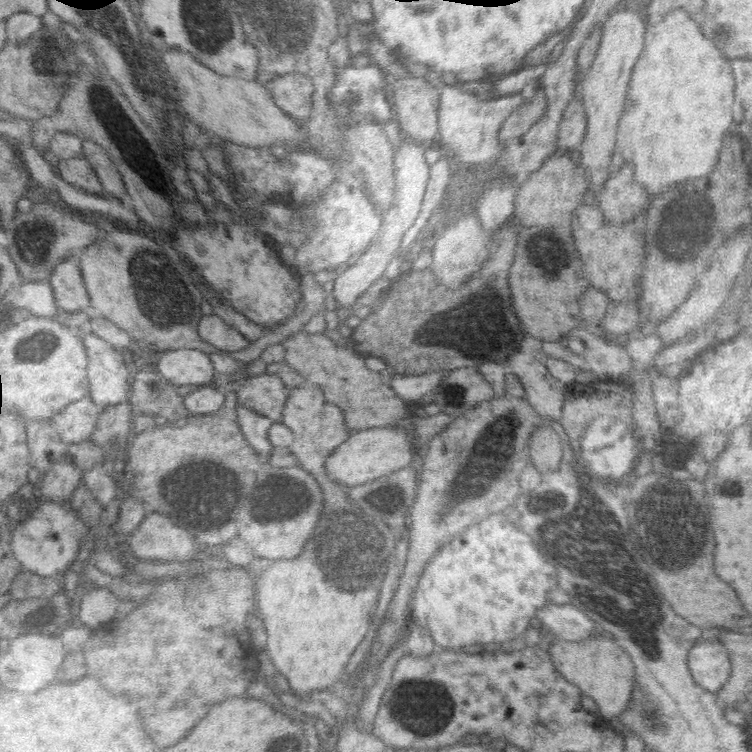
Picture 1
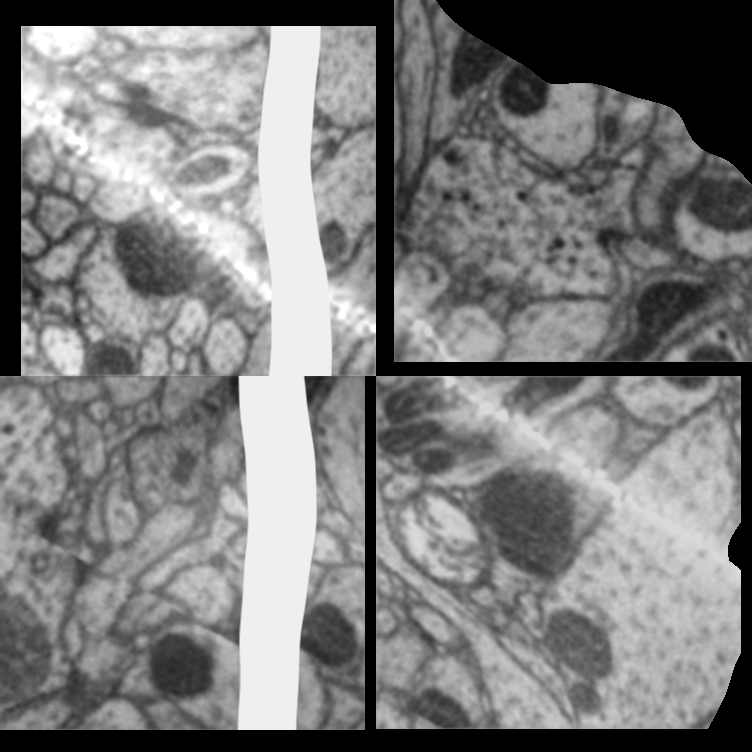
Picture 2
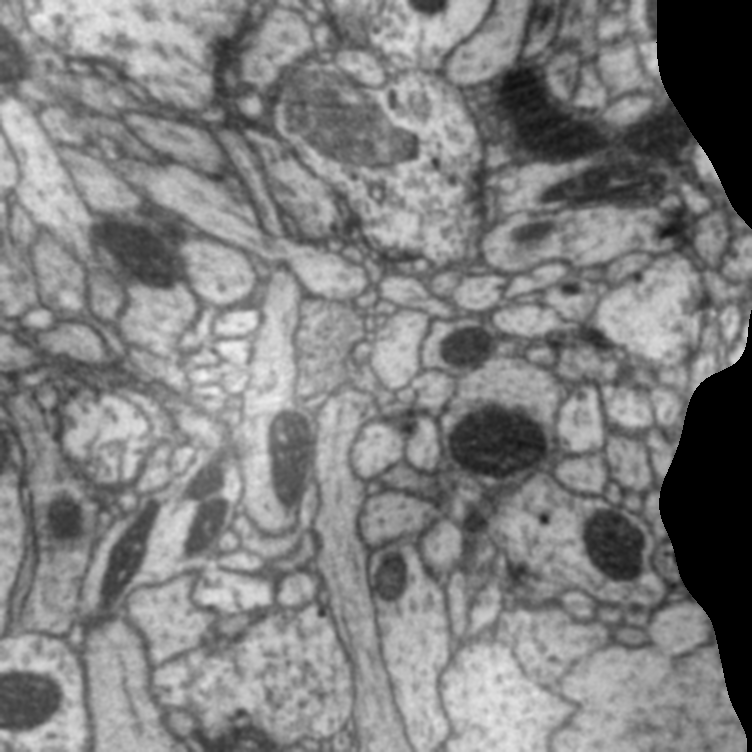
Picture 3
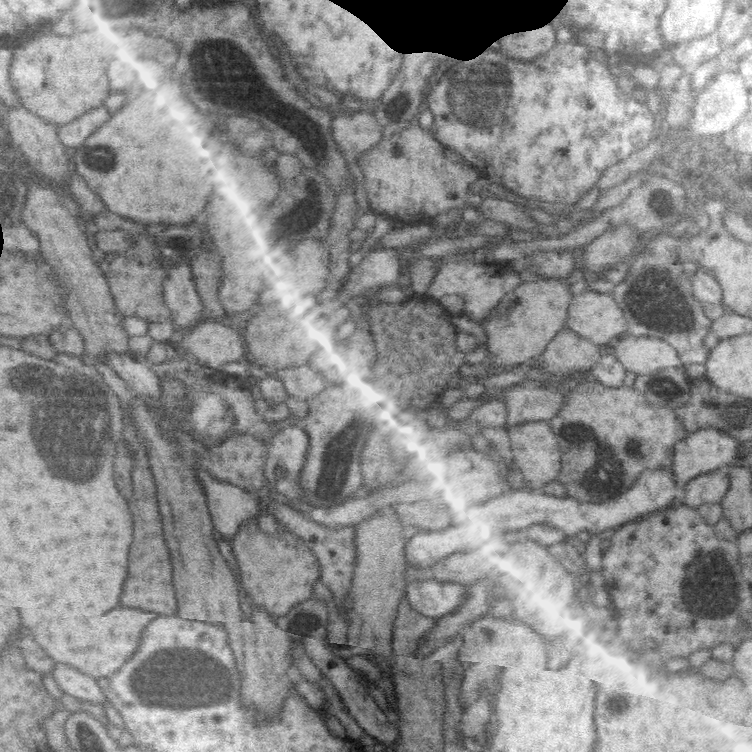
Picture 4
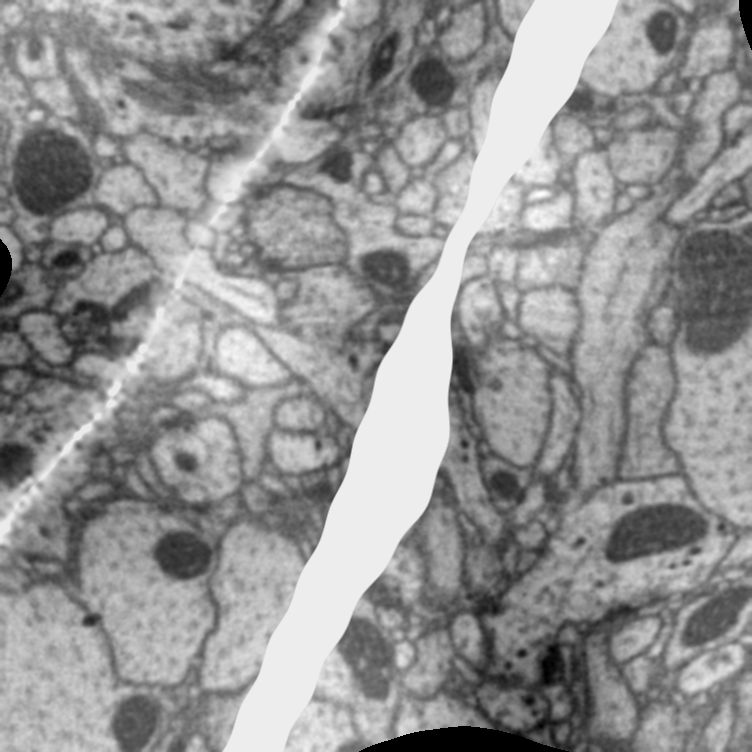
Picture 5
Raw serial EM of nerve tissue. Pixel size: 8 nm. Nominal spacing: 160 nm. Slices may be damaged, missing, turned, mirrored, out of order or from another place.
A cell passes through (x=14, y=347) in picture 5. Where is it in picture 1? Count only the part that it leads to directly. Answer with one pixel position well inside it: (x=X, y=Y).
(x=155, y=539)

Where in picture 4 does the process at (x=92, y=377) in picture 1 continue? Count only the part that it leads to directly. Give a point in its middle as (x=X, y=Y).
(x=656, y=490)

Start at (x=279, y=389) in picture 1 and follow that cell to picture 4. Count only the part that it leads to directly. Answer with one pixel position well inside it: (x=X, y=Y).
(x=536, y=450)

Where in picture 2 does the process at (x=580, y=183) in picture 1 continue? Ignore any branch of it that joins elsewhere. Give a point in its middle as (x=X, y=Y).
(x=347, y=708)

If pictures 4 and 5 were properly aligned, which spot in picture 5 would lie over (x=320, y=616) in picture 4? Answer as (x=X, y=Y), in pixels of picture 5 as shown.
(x=486, y=482)

